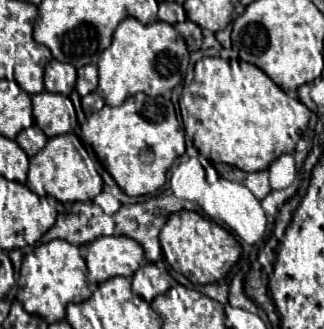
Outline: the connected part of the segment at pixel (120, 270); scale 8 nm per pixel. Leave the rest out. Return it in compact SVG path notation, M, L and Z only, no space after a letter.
M101 236L87 246L87 279L105 282L113 276L133 276L145 264L143 248L127 236Z

